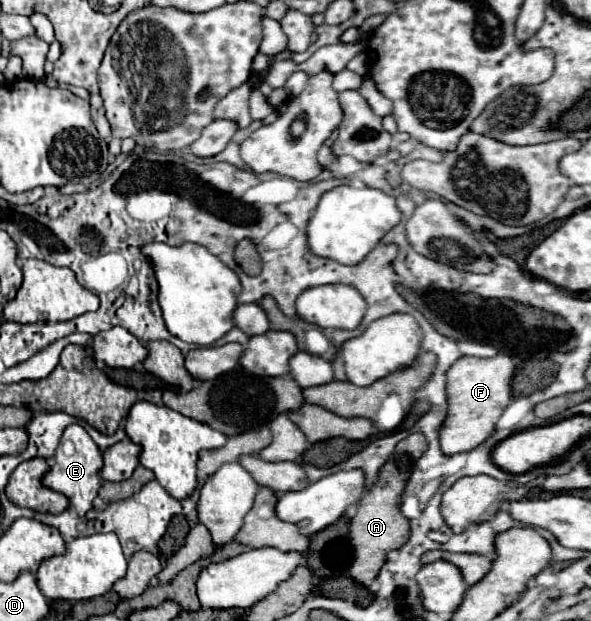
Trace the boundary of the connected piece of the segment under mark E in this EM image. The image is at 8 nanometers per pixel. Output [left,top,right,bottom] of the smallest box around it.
[43,424,103,516]

